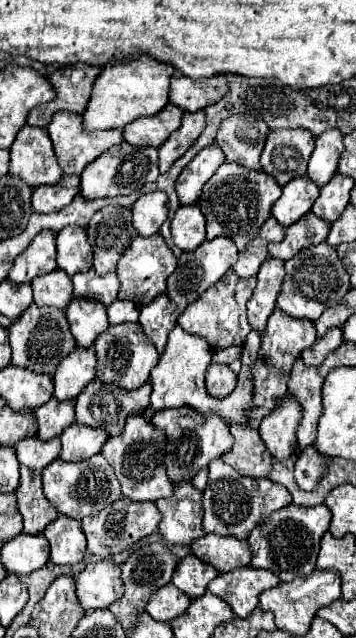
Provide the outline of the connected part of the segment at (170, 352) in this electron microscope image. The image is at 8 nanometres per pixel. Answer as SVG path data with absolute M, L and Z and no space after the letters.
M176 325L172 329L172 333L168 335L168 343L164 347L164 353L160 355L158 365L150 373L150 383L154 387L150 409L152 411L162 411L162 409L168 409L168 407L190 405L190 407L198 409L200 413L218 413L228 423L236 421L236 423L250 425L250 419L246 417L246 409L250 407L250 397L252 397L250 365L256 361L258 349L260 349L260 333L256 333L256 329L252 329L248 333L244 349L242 349L242 371L240 371L240 377L238 377L238 387L226 399L214 399L206 393L205 387L205 372L211 364L213 349L202 337L186 333L180 325Z

